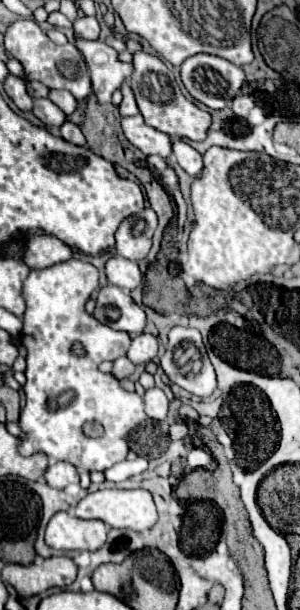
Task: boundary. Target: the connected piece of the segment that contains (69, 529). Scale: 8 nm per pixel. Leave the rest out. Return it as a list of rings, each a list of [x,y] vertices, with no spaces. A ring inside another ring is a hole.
[[[56,513],[46,527],[46,543],[62,551],[98,551],[106,543],[110,525],[78,519],[70,513]]]

